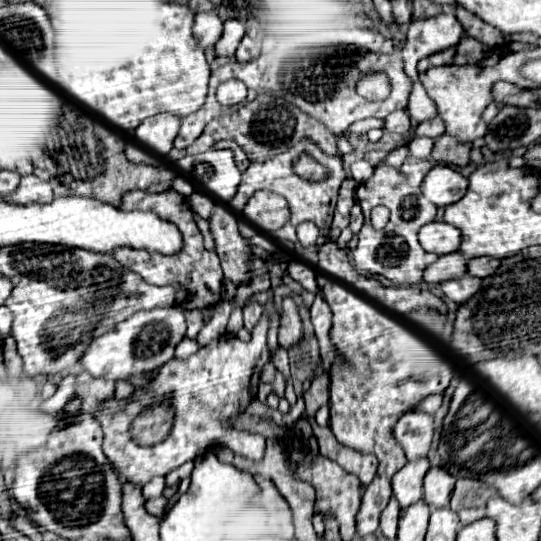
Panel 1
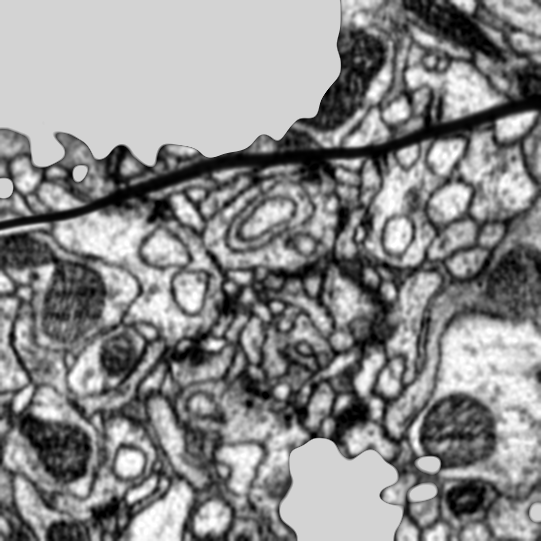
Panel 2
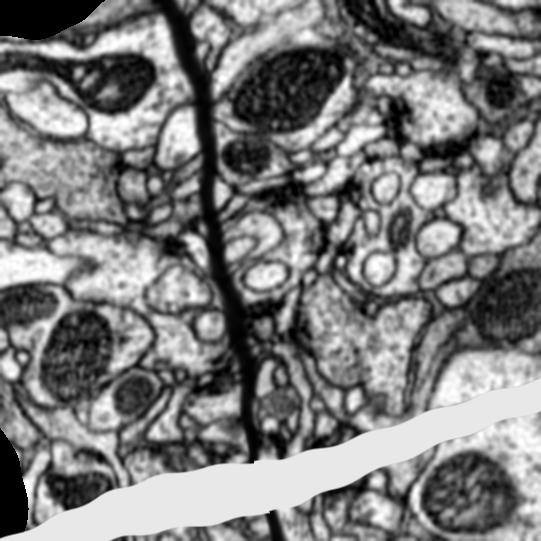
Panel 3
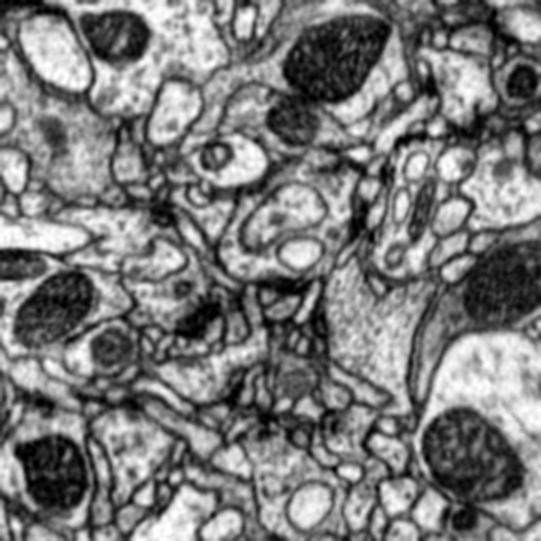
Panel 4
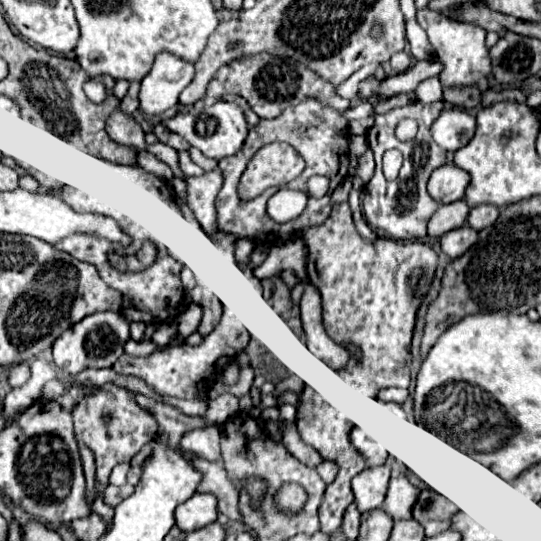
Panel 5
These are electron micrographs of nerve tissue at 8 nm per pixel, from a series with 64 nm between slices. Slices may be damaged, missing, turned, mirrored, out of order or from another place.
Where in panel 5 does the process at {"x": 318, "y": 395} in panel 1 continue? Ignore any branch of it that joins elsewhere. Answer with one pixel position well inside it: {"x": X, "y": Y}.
{"x": 294, "y": 384}

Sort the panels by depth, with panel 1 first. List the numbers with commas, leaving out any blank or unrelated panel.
1, 5, 4, 3, 2

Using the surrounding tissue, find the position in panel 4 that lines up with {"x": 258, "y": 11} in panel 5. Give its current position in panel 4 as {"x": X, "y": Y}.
{"x": 267, "y": 44}

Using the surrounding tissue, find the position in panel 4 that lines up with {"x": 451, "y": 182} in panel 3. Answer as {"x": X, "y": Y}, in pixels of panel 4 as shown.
{"x": 468, "y": 160}

